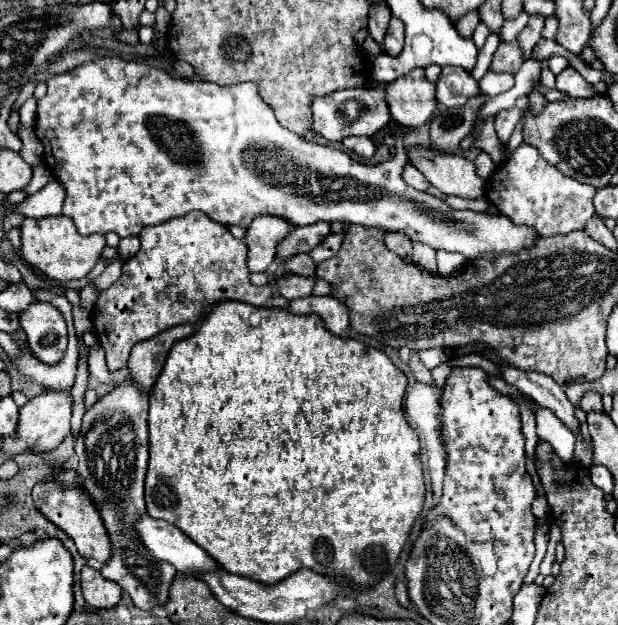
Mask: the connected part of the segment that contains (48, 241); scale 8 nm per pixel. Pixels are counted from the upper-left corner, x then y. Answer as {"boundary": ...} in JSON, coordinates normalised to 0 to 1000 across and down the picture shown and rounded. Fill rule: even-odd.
{"boundary":[[[87,346],[87,349],[42,349],[32,362],[32,390],[36,390],[36,416],[78,445],[94,451],[129,448],[136,445],[152,422],[162,416],[162,403],[172,394],[168,378],[146,374],[129,378],[120,355],[110,346]]]}

